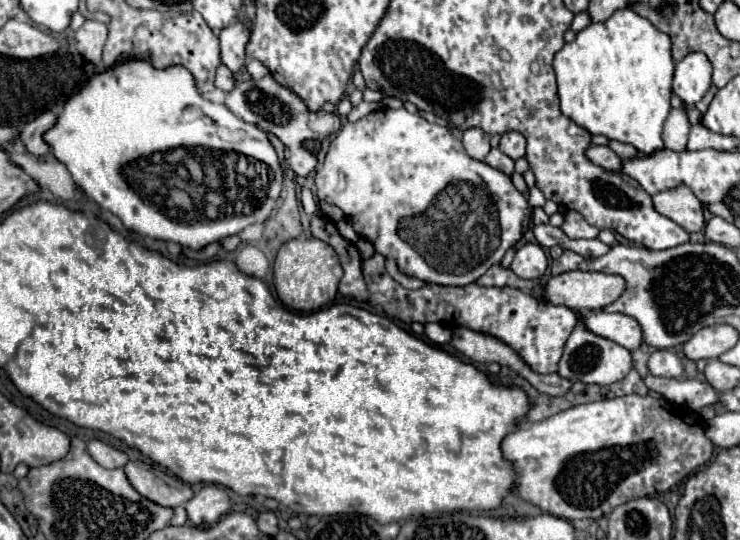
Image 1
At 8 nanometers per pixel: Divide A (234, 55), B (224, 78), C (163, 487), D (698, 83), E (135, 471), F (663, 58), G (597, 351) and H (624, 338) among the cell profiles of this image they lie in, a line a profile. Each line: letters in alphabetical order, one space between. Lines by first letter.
A
B
C E
D
F
G
H

